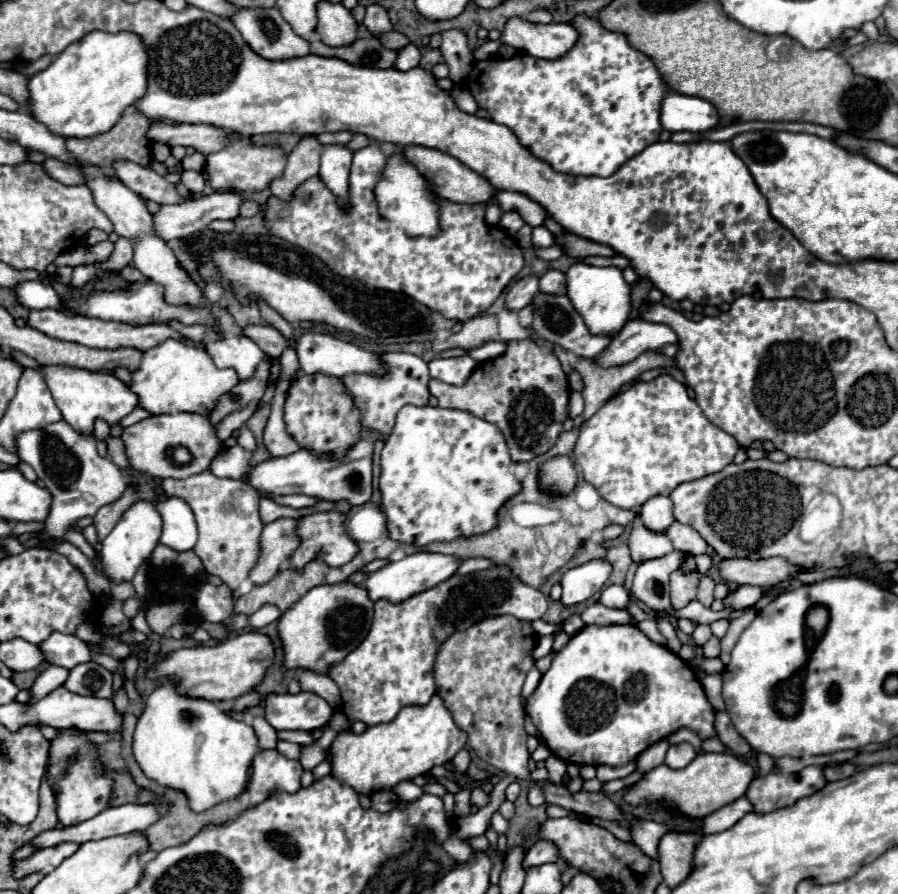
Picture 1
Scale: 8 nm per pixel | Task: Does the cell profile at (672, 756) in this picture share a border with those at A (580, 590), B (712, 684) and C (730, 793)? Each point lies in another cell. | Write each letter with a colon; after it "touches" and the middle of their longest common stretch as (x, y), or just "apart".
A: apart
B: apart
C: touches (682, 767)

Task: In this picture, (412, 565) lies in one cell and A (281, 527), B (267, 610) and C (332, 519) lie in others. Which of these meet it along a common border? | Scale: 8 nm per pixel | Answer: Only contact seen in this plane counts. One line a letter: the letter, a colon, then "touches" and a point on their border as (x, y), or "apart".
A: apart
B: apart
C: apart

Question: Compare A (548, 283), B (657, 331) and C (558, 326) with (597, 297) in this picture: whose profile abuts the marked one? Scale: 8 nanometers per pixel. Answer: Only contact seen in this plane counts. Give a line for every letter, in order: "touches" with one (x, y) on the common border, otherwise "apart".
A: touches (566, 283)
B: touches (622, 327)
C: touches (584, 321)

